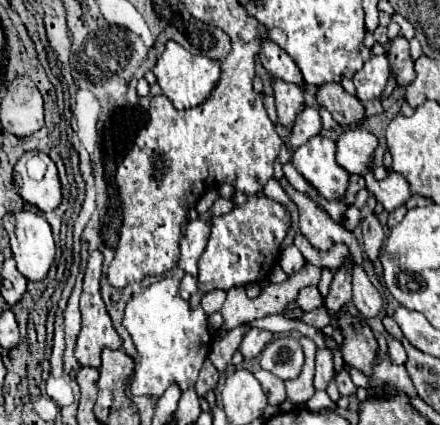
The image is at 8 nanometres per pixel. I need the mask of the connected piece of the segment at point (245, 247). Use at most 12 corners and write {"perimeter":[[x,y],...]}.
{"perimeter":[[234,190],[208,220],[198,292],[268,280],[290,228],[286,206]]}

